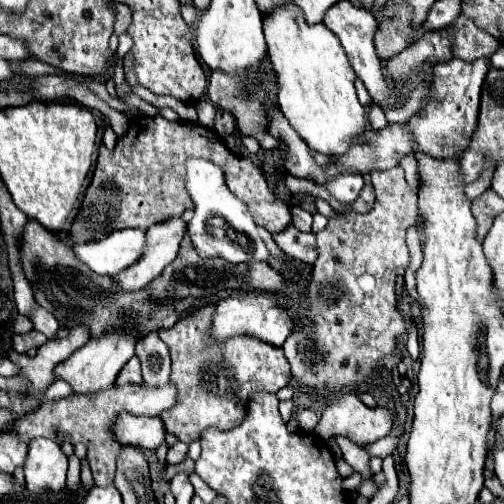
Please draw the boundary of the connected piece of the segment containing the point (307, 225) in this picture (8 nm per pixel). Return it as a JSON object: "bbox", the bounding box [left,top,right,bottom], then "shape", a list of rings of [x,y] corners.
{"bbox":[292,206,312,232],"shape":[[[294,206],[294,208],[292,208],[292,224],[294,224],[300,232],[310,232],[310,228],[312,228],[312,214],[306,212],[306,210],[300,208],[300,206]]]}

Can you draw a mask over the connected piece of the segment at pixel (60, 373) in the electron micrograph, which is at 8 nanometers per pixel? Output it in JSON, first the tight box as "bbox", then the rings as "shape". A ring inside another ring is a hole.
{"bbox":[54,328,136,394],"shape":[[[122,328],[110,330],[100,338],[88,340],[88,344],[76,350],[68,358],[68,362],[60,362],[54,368],[54,376],[60,380],[66,380],[74,394],[98,394],[100,390],[108,390],[114,386],[118,372],[134,356],[134,344],[136,344],[136,338],[130,338],[126,330]]]}

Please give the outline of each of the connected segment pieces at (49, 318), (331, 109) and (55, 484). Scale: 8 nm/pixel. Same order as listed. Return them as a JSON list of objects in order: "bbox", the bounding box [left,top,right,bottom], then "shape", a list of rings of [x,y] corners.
[{"bbox":[32,308,58,340],"shape":[[[36,308],[34,312],[32,312],[32,324],[34,324],[34,328],[38,330],[38,332],[42,332],[42,334],[46,334],[46,338],[48,340],[56,340],[56,334],[58,334],[58,320],[48,312],[48,310],[44,310],[44,308]]]},{"bbox":[262,2,366,154],"shape":[[[292,2],[274,6],[262,16],[262,24],[268,56],[278,76],[280,110],[296,134],[322,154],[342,154],[352,142],[360,142],[366,114],[354,90],[356,74],[340,40],[324,24],[308,24],[304,12]]]},{"bbox":[24,438,68,492],"shape":[[[34,438],[28,444],[28,458],[24,462],[26,488],[30,492],[54,492],[66,488],[68,458],[62,448],[48,438]]]}]

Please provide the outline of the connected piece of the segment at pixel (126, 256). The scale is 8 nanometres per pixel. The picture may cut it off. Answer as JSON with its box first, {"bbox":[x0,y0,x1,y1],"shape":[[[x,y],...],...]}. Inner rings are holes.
{"bbox":[74,228,146,274],"shape":[[[126,228],[108,234],[102,240],[74,246],[74,254],[96,274],[120,274],[140,260],[146,246],[146,230]]]}

